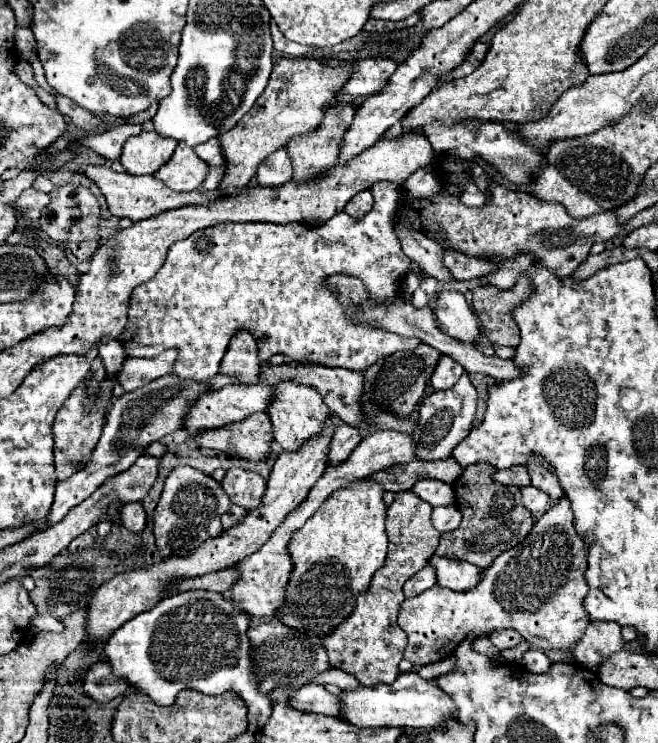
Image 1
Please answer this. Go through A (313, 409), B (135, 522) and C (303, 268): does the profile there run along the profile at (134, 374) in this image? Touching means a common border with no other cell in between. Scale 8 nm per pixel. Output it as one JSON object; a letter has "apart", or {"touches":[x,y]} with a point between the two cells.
{"A":"apart","B":"apart","C":{"touches":[157,355]}}

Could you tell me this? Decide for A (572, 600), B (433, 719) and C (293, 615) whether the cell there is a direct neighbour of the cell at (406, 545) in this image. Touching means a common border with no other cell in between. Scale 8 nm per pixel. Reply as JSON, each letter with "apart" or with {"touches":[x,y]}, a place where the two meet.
{"A":{"touches":[401,628]},"B":{"touches":[380,683]},"C":{"touches":[371,578]}}

